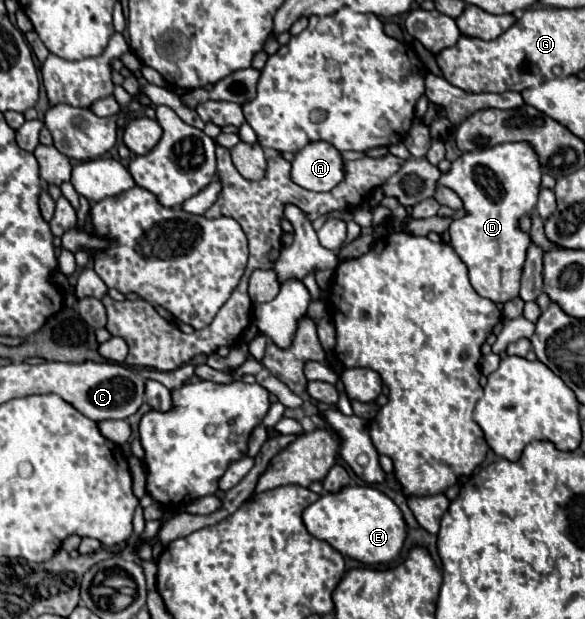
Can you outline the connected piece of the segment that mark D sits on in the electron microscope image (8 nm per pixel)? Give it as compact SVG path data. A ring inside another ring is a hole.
M506 142L462 154L452 162L450 172L438 178L440 186L452 188L462 198L468 212L468 216L452 220L448 228L450 244L466 264L474 290L496 304L518 296L526 250L530 246L530 236L518 230L518 218L534 210L540 174L538 154L528 142Z

